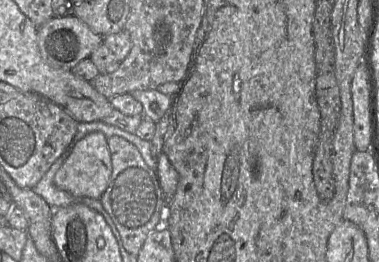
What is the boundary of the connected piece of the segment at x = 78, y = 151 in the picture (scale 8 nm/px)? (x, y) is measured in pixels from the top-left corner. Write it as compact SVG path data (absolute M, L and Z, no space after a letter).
M99 131L91 132L79 140L54 176L55 186L71 195L100 199L112 175L111 154L107 137Z

